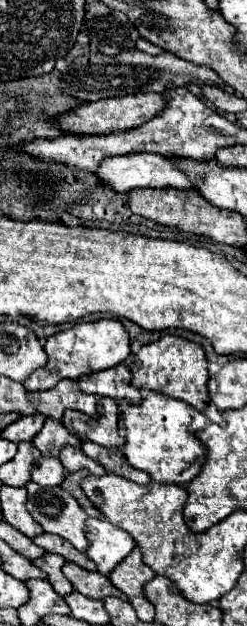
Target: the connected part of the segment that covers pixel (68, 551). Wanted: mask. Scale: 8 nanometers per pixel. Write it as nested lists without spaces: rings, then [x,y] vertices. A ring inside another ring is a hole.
[[[42,533],[42,535],[34,537],[34,543],[36,543],[36,545],[40,545],[46,553],[62,555],[62,557],[64,557],[66,561],[70,561],[70,563],[76,563],[76,565],[80,565],[80,567],[84,567],[84,569],[88,569],[88,571],[96,571],[94,561],[90,561],[90,559],[86,557],[86,553],[82,553],[82,551],[74,549],[66,539],[58,537],[58,535]]]

